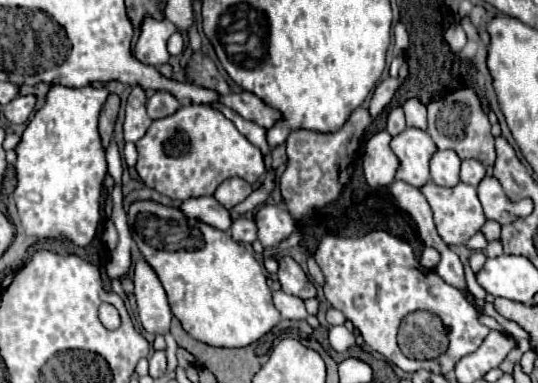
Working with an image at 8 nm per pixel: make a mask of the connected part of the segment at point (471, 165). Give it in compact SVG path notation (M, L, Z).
M462 160L460 166L460 180L470 184L470 186L478 186L478 182L486 176L486 168L478 162L478 160Z

